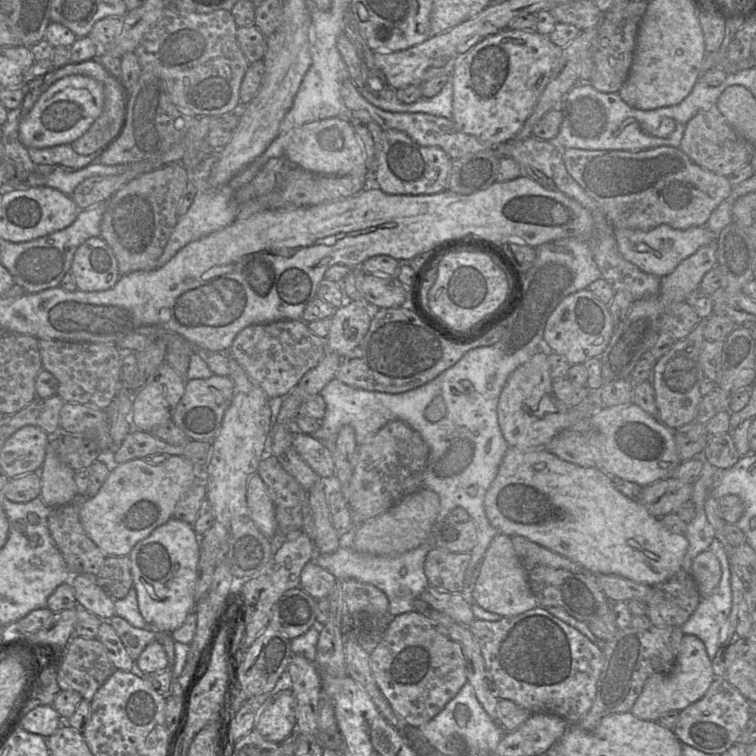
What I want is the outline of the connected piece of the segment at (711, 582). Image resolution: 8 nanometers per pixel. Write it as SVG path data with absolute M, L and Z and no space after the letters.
M703 551L693 560L691 575L696 582L701 599L706 598L720 582L720 561L712 551Z

